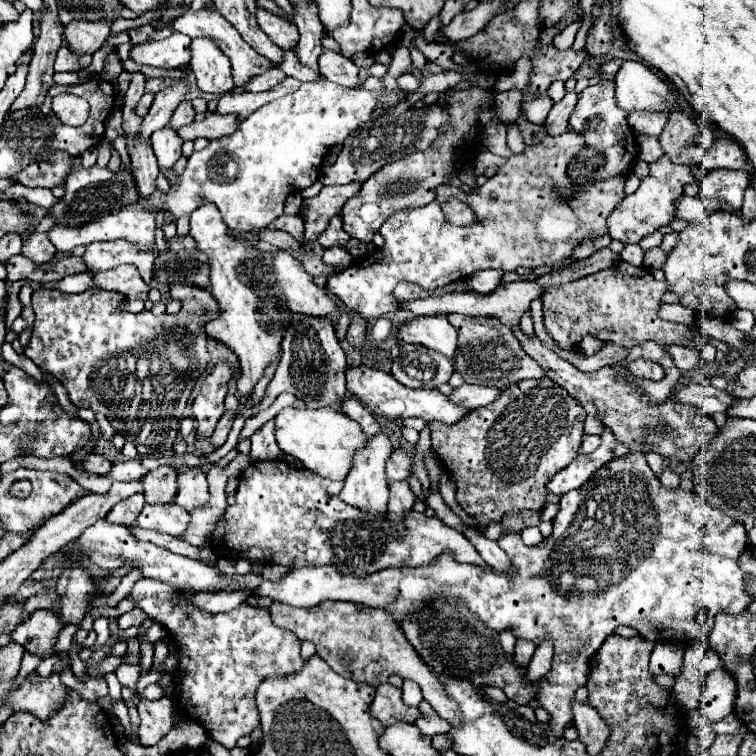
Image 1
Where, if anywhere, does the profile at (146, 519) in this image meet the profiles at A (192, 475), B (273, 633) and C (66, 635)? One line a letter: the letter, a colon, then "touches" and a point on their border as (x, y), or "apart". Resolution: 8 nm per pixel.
A: touches (181, 507)
B: apart
C: apart

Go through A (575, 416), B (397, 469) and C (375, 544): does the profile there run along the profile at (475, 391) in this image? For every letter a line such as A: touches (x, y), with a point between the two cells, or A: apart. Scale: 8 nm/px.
A: touches (488, 404)
B: apart
C: apart

